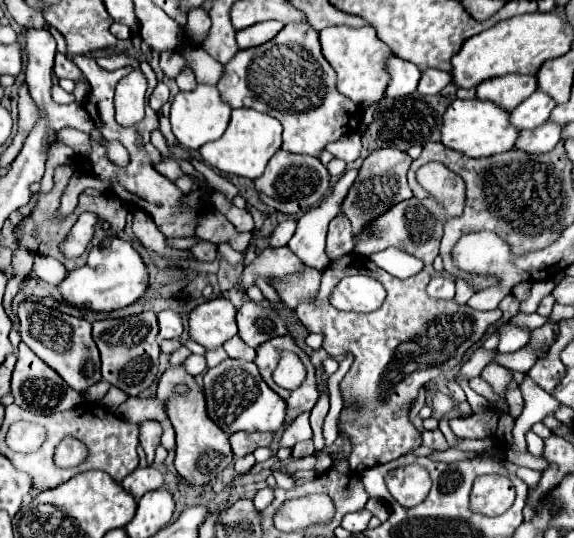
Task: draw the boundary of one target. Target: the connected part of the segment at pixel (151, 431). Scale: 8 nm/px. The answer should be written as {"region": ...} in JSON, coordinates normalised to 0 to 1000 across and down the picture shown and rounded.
{"region":[[[246,784],[246,807],[242,807],[242,825],[246,833],[253,836],[256,844],[256,862],[263,866],[267,862],[267,851],[270,851],[270,833],[277,825],[277,814],[280,814],[280,792],[277,784]]]}

